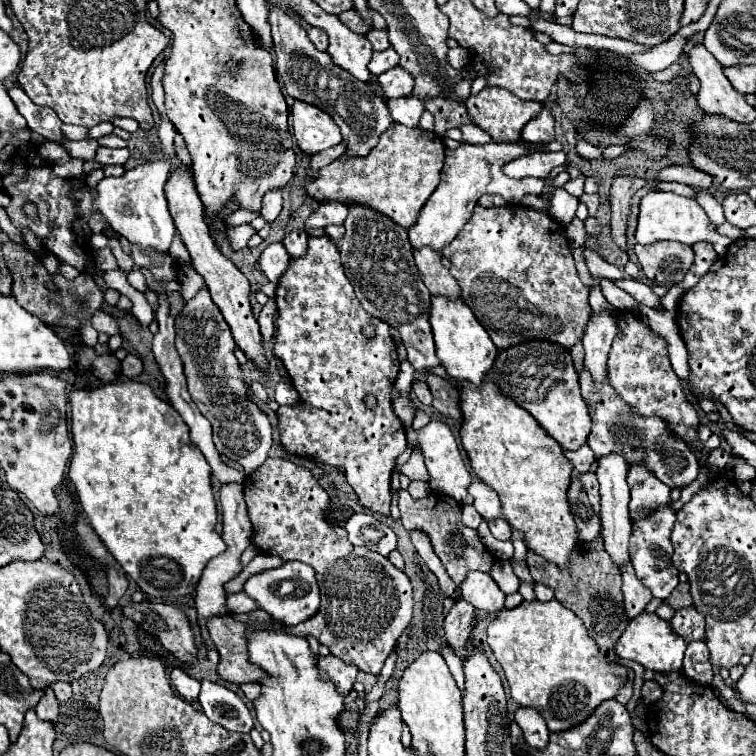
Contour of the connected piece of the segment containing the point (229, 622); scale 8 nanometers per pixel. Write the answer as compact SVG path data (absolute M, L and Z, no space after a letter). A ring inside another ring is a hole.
M212 616L206 624L210 638L220 654L218 674L232 684L260 682L266 674L248 662L246 650L246 624L234 620L232 616Z

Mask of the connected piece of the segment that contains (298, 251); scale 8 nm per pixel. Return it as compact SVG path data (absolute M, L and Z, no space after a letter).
M292 230L282 240L282 244L290 256L302 256L302 254L306 254L306 248L308 248L306 240L308 240L308 234L304 230Z

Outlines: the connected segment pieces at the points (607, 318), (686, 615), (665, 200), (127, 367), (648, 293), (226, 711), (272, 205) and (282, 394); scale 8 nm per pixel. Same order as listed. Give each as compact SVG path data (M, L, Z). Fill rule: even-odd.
M608 306L602 314L592 316L586 322L586 334L582 338L582 344L586 350L584 364L596 382L604 382L606 374L608 374L606 372L606 360L608 360L612 340L616 336L614 314L616 314L616 308Z
M694 606L676 610L674 618L670 620L670 626L686 642L704 638L704 618L702 618L702 614L698 614L698 610Z
M648 192L640 202L640 216L638 216L638 230L636 230L636 242L638 244L654 244L658 240L676 240L682 244L696 244L696 242L710 242L718 256L726 256L728 246L732 244L730 238L718 236L716 226L710 222L706 212L696 200L678 196L674 192Z
M128 354L122 360L122 374L126 378L136 378L140 372L142 372L142 360L138 356L134 356L134 354Z
M614 280L614 284L628 293L633 290L635 300L638 304L642 304L650 308L662 308L660 298L652 292L652 288L650 288L650 286L646 286L646 284L642 284L642 282L638 282L638 280Z
M208 680L202 682L202 690L198 696L198 704L204 714L232 732L250 732L254 720L246 708L246 704L228 688L220 684L212 684Z
M272 190L270 194L264 196L262 200L262 210L260 210L260 216L266 220L266 224L272 224L278 214L282 210L282 192L280 190Z
M280 380L274 390L276 390L276 402L278 402L280 406L294 406L294 404L298 402L298 392L294 390L292 384Z

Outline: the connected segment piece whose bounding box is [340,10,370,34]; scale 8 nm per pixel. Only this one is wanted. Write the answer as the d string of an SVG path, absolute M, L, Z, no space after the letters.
M354 10L342 12L342 14L340 14L340 20L342 20L350 30L354 30L356 34L368 34L368 30L370 30L370 26L366 26L366 24L362 22L362 18L358 18L358 14L354 14Z

